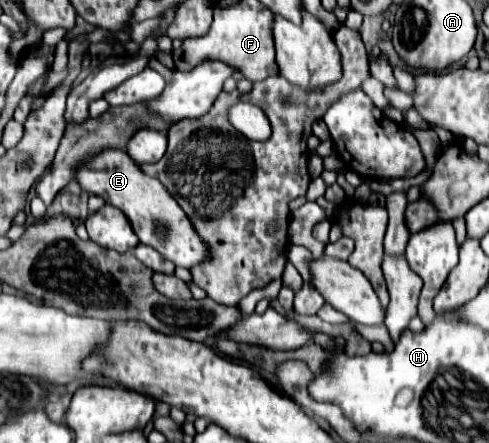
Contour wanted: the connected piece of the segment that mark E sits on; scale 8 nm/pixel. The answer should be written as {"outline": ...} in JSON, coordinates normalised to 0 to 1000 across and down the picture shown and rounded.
{"outline":[[[221,336],[196,350],[196,359],[188,354],[176,377],[160,381],[155,404],[184,440],[204,440],[217,458],[241,467],[262,490],[286,549],[315,558],[327,576],[335,576],[335,585],[352,589],[356,598],[393,607],[417,585],[429,585],[425,549],[409,540],[393,499],[384,494],[384,485],[376,485],[352,436],[319,400],[290,391],[258,341]]]}

